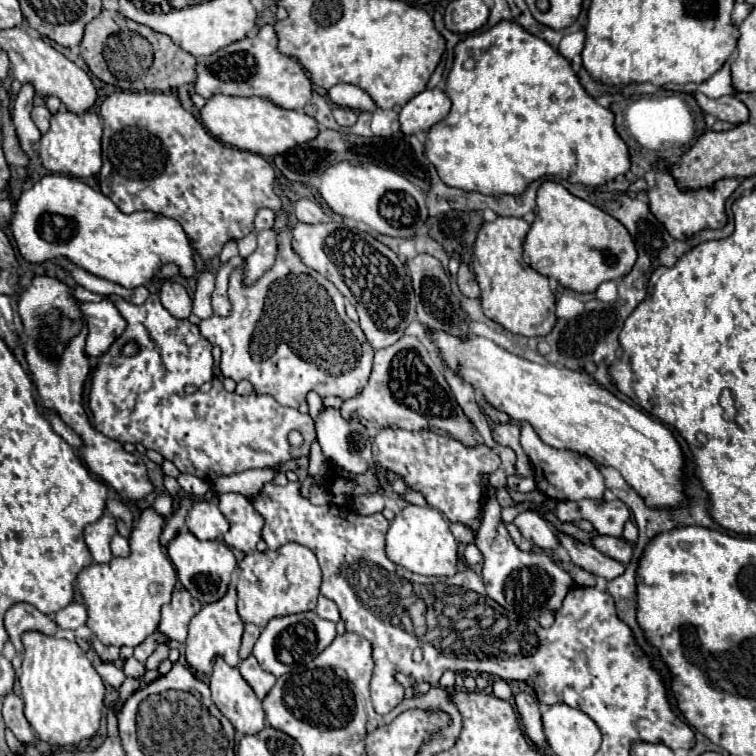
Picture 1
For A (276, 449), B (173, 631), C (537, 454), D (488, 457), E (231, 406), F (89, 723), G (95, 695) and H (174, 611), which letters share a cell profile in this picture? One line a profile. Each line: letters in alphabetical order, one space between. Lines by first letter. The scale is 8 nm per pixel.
A E
B H
C
D
F G

